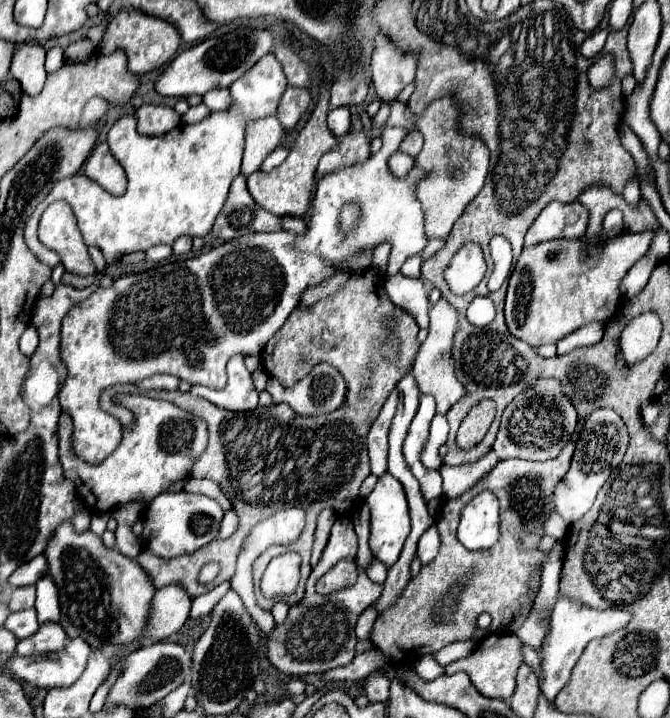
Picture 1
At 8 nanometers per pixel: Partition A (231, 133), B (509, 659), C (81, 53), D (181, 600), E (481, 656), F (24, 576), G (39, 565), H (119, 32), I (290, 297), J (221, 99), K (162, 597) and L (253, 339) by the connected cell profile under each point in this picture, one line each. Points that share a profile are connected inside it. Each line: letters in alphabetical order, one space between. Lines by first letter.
A
B E
C
D K
F G
H
I L
J

